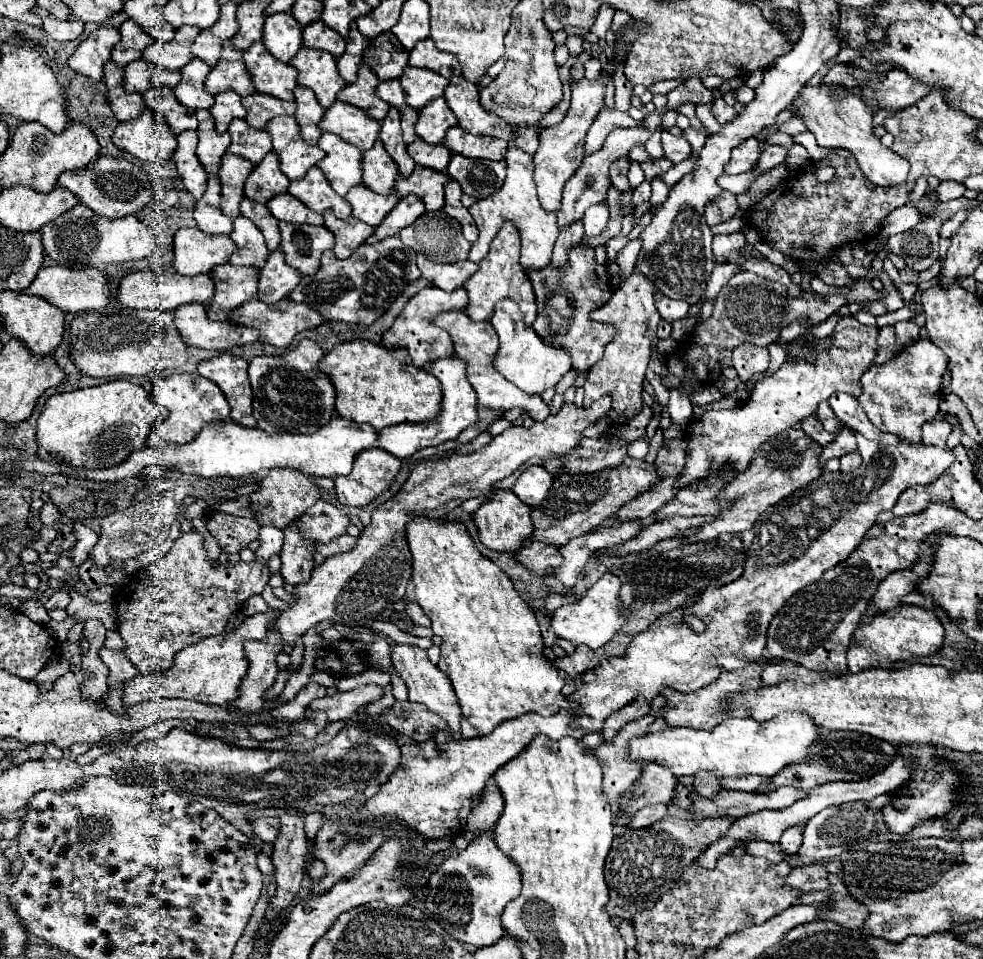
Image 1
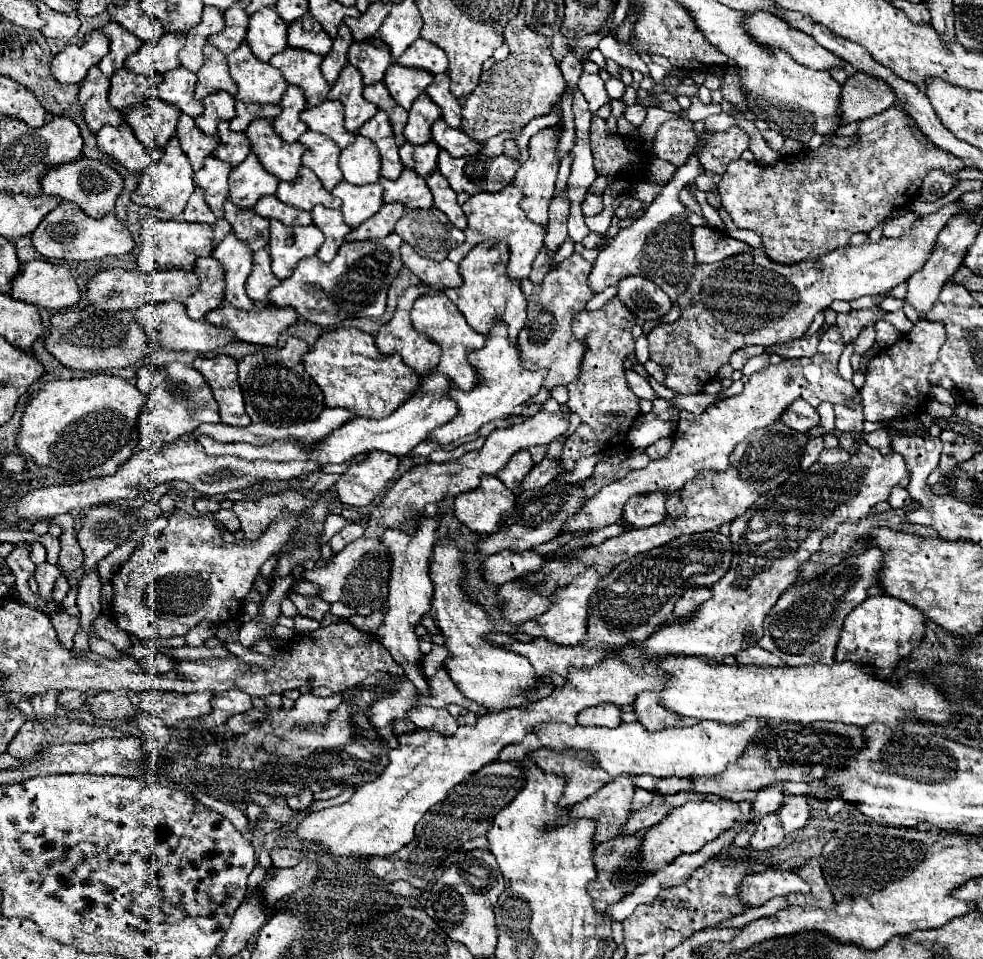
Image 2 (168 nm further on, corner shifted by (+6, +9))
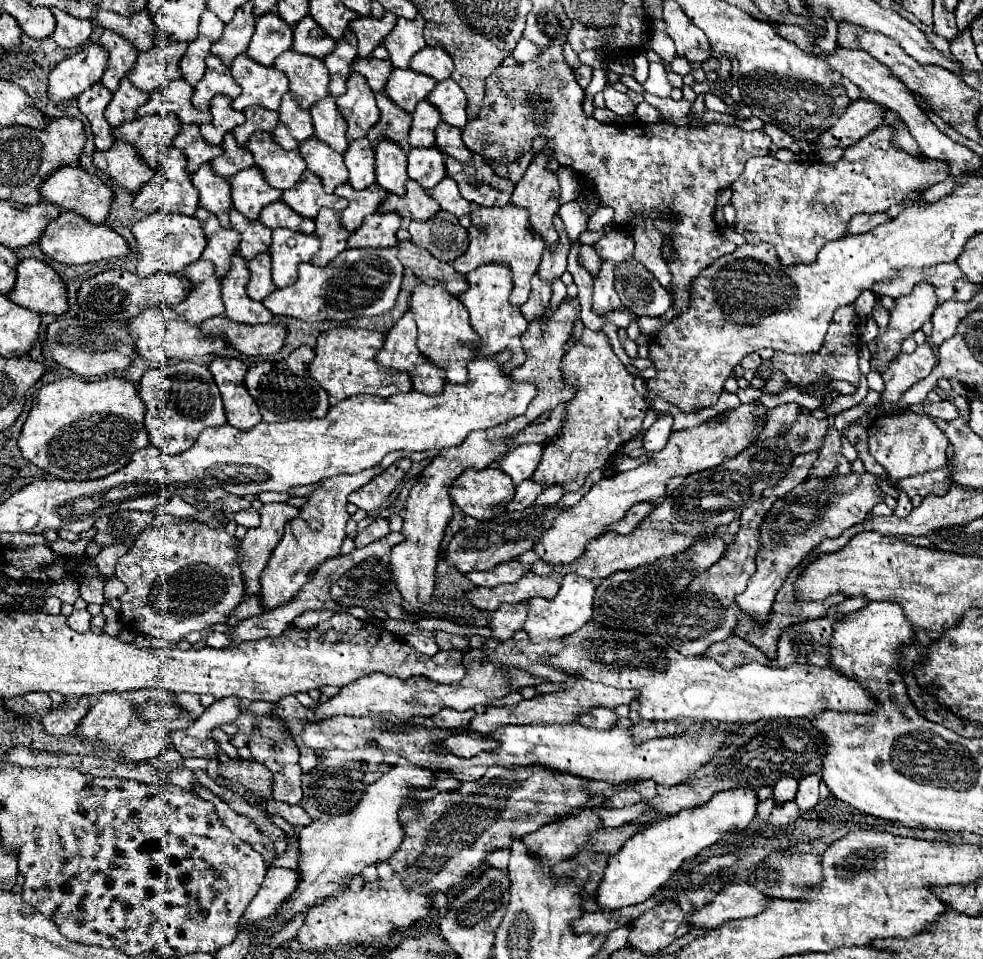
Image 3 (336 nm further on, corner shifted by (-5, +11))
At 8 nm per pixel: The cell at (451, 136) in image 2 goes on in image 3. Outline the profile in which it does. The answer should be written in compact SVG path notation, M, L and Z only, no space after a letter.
M441 122L437 126L437 132L435 132L435 144L437 148L447 154L447 156L453 156L455 160L459 162L469 162L473 158L473 152L467 150L467 146L463 144L461 140L461 130L459 128L451 128L449 124Z

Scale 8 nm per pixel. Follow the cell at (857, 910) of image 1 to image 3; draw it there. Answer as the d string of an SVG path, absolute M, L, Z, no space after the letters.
M771 854L767 856L757 868L749 874L747 878L753 886L757 886L763 894L771 898L791 898L799 900L803 898L811 888L819 888L823 882L823 866L821 866L821 856L815 854Z

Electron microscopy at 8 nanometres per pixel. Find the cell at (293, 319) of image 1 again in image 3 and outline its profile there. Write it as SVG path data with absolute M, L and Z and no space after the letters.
M225 316L209 318L201 324L203 332L225 338L235 350L247 356L269 356L281 350L287 338L283 324L235 324Z

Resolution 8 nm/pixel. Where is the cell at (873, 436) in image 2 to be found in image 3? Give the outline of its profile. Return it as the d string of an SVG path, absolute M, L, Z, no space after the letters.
M913 412L899 416L879 416L869 426L869 452L887 470L891 480L901 480L943 468L947 464L947 444L947 436L937 428L937 424L929 416L919 416Z

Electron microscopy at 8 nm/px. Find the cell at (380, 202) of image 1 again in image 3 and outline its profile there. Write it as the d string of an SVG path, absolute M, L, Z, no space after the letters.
M341 184L337 186L335 194L349 200L349 206L341 212L341 224L349 232L355 232L359 224L363 224L363 218L369 214L375 214L383 204L383 200L387 198L387 192L383 192L379 184L367 186L363 190L355 190L351 188L351 184Z

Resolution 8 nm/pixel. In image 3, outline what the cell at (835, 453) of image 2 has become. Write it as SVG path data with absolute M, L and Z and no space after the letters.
M829 426L829 432L825 436L825 444L821 446L819 458L815 460L809 476L829 476L829 474L849 474L851 472L851 462L843 456L843 446L841 446L841 434L835 426Z

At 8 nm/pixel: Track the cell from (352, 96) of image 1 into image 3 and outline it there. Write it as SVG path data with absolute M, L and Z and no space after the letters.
M351 72L347 80L347 92L337 98L337 106L347 120L347 138L357 140L365 138L369 128L379 120L379 108L375 104L375 96L367 84L367 80Z

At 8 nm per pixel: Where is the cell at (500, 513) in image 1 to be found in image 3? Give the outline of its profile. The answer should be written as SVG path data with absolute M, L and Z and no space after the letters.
M485 468L481 472L465 470L463 476L459 476L451 488L453 502L463 510L463 514L473 516L477 520L491 520L499 516L509 504L509 500L513 500L513 496L515 496L515 484L499 468Z

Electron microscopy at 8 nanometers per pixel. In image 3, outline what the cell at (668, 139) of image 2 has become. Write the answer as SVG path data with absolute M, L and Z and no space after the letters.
M547 46L541 50L539 58L525 64L515 66L499 66L487 80L485 80L485 100L481 106L481 112L477 118L469 120L463 128L463 142L465 146L481 154L483 158L493 158L503 164L517 160L523 152L531 150L531 142L535 136L547 136L551 140L549 148L555 152L561 166L571 166L575 172L585 174L593 182L593 190L599 194L603 206L613 206L615 216L613 220L619 226L627 226L629 220L637 214L641 216L675 216L677 224L667 230L667 234L673 236L673 250L675 258L669 262L669 270L673 274L673 304L677 306L677 312L687 310L689 302L689 282L707 268L713 260L719 256L731 254L737 246L733 242L725 242L721 236L715 220L713 220L713 208L715 208L715 196L717 190L729 188L733 180L743 172L743 166L753 156L765 156L771 146L771 138L763 130L745 132L739 126L729 124L685 124L675 126L669 122L657 122L657 124L605 124L593 118L587 118L583 114L583 88L577 84L575 74L571 66L563 58L561 46Z

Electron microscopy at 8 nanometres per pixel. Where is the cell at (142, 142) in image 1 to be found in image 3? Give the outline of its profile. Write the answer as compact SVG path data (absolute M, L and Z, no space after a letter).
M115 142L109 150L95 152L93 162L119 186L131 192L137 192L153 176L153 170L147 168L139 156L135 156L135 148L131 148L131 144Z

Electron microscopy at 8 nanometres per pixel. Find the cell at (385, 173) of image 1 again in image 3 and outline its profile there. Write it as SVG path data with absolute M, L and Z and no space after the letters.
M367 138L353 140L347 148L345 164L349 170L349 184L357 190L375 184L375 154Z

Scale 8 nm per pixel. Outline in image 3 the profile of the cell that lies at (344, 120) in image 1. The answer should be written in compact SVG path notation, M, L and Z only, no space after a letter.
M327 96L327 98L319 100L311 108L311 116L313 116L313 126L315 126L315 138L329 144L335 152L345 152L349 146L349 140L345 136L347 124L339 116L335 98Z

